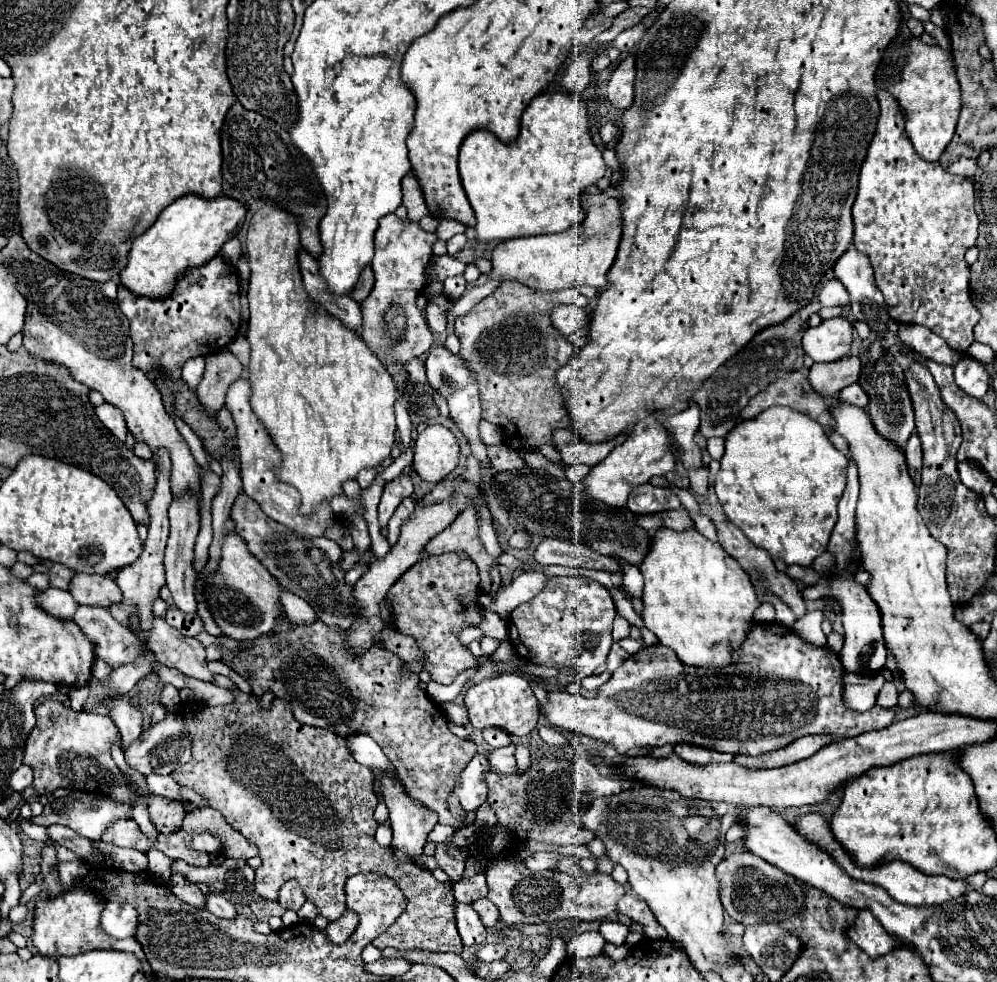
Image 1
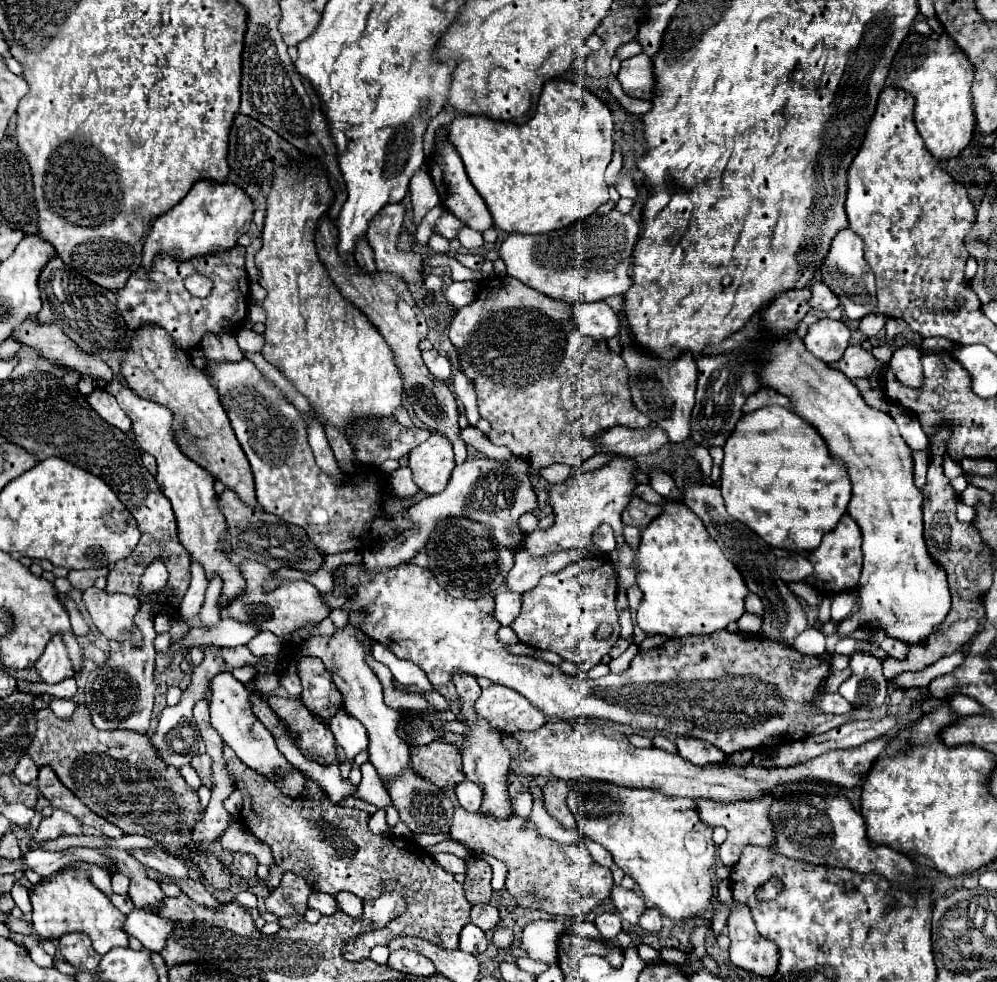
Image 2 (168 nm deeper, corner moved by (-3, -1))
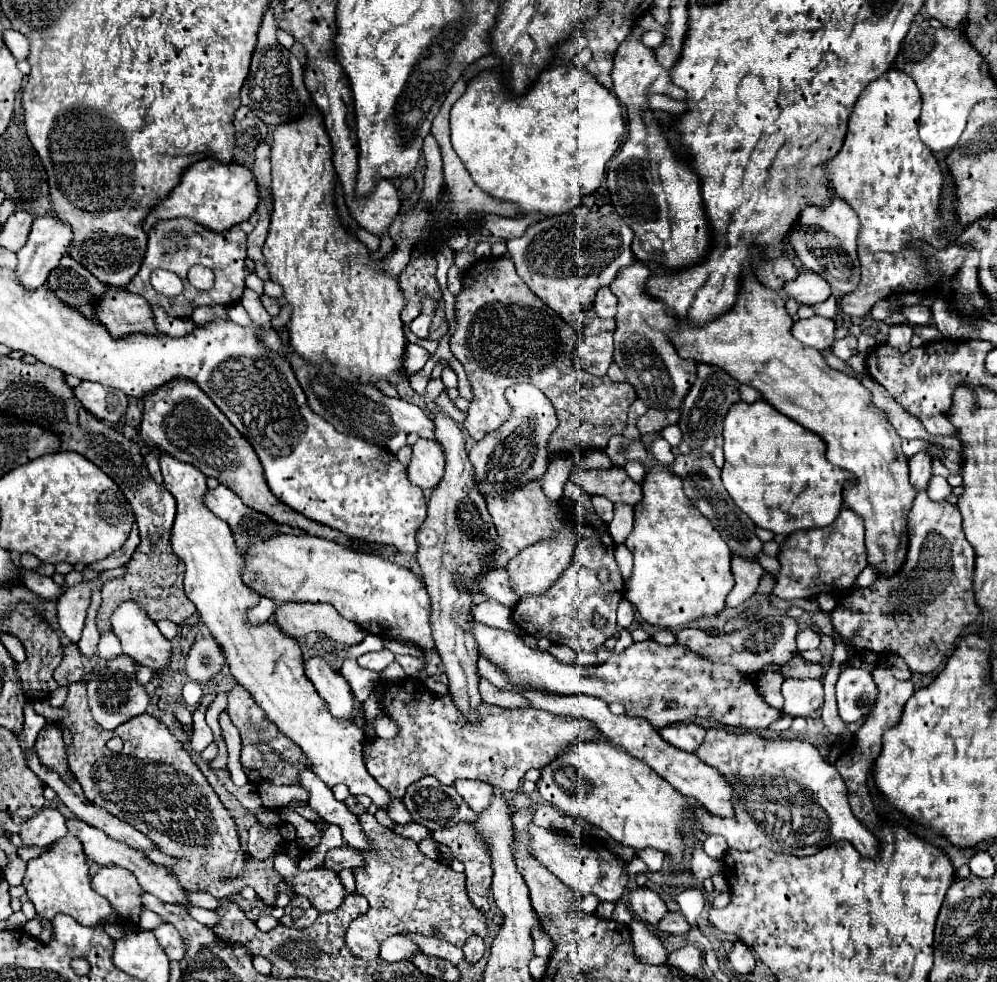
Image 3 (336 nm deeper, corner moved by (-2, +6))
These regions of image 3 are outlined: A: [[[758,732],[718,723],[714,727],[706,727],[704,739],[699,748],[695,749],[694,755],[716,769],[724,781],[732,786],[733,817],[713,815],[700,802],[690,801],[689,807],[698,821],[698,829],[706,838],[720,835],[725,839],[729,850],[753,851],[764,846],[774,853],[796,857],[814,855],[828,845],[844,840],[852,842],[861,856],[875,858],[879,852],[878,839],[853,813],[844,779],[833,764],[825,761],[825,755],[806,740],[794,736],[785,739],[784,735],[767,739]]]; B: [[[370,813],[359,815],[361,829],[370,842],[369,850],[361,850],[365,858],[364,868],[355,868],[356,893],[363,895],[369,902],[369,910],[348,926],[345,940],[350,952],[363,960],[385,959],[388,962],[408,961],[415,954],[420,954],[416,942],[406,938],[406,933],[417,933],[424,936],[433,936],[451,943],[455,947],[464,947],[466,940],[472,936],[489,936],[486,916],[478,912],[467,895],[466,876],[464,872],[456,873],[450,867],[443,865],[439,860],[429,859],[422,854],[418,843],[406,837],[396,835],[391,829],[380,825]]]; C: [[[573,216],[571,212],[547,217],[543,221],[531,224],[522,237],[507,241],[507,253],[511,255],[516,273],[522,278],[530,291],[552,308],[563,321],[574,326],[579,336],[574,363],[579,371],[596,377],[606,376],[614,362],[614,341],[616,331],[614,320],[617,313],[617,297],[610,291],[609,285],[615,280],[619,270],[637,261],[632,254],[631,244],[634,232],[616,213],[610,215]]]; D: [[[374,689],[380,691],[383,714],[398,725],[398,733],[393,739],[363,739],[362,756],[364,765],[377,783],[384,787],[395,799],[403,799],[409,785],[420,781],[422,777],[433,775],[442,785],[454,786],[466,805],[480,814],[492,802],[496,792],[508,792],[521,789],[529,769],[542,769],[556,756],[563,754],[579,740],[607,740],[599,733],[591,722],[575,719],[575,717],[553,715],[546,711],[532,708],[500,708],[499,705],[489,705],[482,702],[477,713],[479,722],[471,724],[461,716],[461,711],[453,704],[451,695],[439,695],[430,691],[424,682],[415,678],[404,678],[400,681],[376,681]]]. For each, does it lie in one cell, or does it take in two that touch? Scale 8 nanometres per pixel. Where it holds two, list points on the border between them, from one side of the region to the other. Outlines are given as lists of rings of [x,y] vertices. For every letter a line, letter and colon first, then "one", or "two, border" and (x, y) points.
A: one
B: two, border (404, 934), (397, 933), (388, 936), (378, 947), (379, 957)
C: two, border (608, 286), (602, 286), (595, 293), (592, 307), (601, 317), (613, 319)
D: two, border (453, 785), (459, 778), (472, 778), (488, 782), (497, 791)

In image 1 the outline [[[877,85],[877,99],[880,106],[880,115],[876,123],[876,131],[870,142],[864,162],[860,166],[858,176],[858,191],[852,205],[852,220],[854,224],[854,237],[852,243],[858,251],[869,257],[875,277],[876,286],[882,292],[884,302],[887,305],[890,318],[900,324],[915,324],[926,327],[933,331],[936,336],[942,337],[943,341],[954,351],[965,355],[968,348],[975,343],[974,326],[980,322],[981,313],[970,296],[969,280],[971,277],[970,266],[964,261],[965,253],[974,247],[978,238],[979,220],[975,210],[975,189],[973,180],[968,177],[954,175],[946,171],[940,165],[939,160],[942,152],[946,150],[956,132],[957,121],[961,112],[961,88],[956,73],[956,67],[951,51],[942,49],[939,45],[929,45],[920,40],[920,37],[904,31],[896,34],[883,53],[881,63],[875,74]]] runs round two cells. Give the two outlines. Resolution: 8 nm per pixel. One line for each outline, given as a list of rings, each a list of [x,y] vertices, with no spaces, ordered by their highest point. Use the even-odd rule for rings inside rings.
[[[904,31],[896,34],[883,53],[881,63],[875,74],[877,90],[890,92],[900,104],[905,118],[905,129],[908,138],[918,155],[929,162],[939,162],[942,152],[946,150],[956,132],[957,121],[961,112],[961,88],[951,51],[939,45],[929,45],[920,37]]]
[[[877,90],[877,99],[880,106],[880,115],[876,123],[876,131],[870,142],[868,152],[864,162],[860,166],[858,176],[858,191],[852,205],[852,220],[854,224],[854,237],[852,243],[858,251],[869,257],[875,277],[876,286],[882,292],[884,302],[887,305],[890,318],[900,324],[915,324],[926,327],[933,331],[936,336],[942,337],[943,341],[954,351],[959,351],[961,355],[965,355],[968,348],[975,343],[974,326],[980,322],[981,313],[973,299],[970,296],[969,280],[971,277],[970,266],[964,261],[965,253],[971,247],[974,247],[978,238],[979,220],[975,210],[975,189],[973,180],[968,177],[954,175],[946,171],[939,162],[929,162],[922,159],[908,138],[908,133],[905,129],[905,118],[901,111],[900,104],[894,95],[888,91]]]

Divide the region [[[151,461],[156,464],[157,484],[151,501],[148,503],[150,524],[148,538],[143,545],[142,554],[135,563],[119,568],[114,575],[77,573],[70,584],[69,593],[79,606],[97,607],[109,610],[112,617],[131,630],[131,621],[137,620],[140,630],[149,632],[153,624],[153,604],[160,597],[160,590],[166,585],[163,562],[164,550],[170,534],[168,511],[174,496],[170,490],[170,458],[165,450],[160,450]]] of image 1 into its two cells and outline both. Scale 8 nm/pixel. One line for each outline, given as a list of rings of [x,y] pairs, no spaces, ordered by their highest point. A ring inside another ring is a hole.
[[[160,450],[155,454],[151,461],[156,464],[157,484],[155,484],[154,493],[151,501],[148,503],[148,514],[150,514],[150,524],[148,527],[148,538],[143,545],[142,554],[135,563],[119,568],[114,573],[114,578],[119,589],[123,593],[123,601],[121,603],[110,606],[109,613],[121,625],[131,630],[131,621],[137,620],[140,630],[149,632],[153,624],[153,604],[160,597],[160,590],[166,585],[164,579],[165,567],[163,562],[164,550],[170,534],[168,511],[174,496],[170,490],[170,458],[165,450]]]
[[[77,573],[70,584],[69,593],[79,606],[109,610],[110,606],[123,601],[114,576]]]

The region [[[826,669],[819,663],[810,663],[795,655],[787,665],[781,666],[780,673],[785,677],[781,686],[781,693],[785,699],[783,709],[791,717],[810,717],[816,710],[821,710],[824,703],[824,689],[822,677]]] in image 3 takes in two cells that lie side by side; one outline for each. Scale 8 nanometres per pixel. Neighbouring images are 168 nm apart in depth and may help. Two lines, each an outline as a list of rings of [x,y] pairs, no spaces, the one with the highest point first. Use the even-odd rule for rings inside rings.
[[[796,654],[787,665],[781,666],[780,673],[785,678],[822,680],[825,671],[826,669],[819,663],[804,661]]]
[[[785,678],[781,693],[785,699],[781,711],[791,717],[810,717],[825,700],[823,682],[818,679]]]

